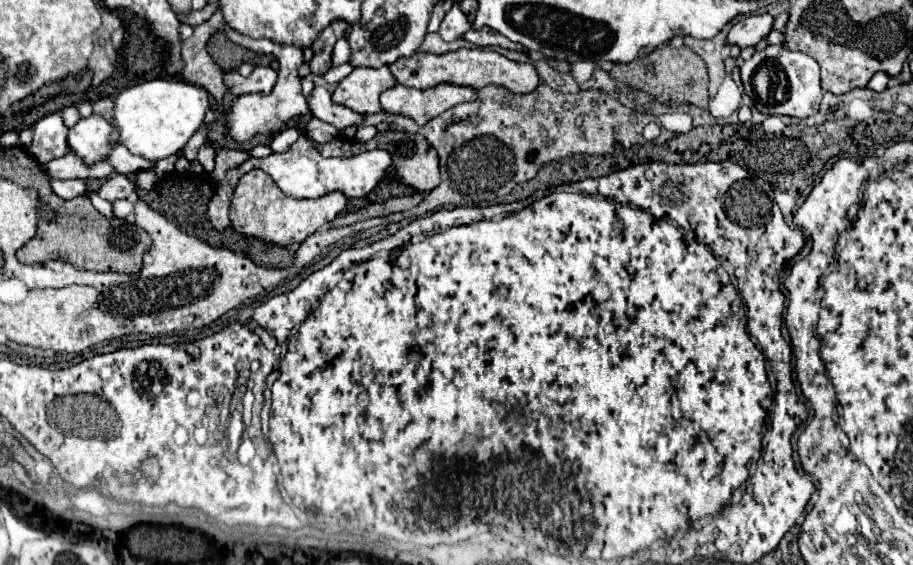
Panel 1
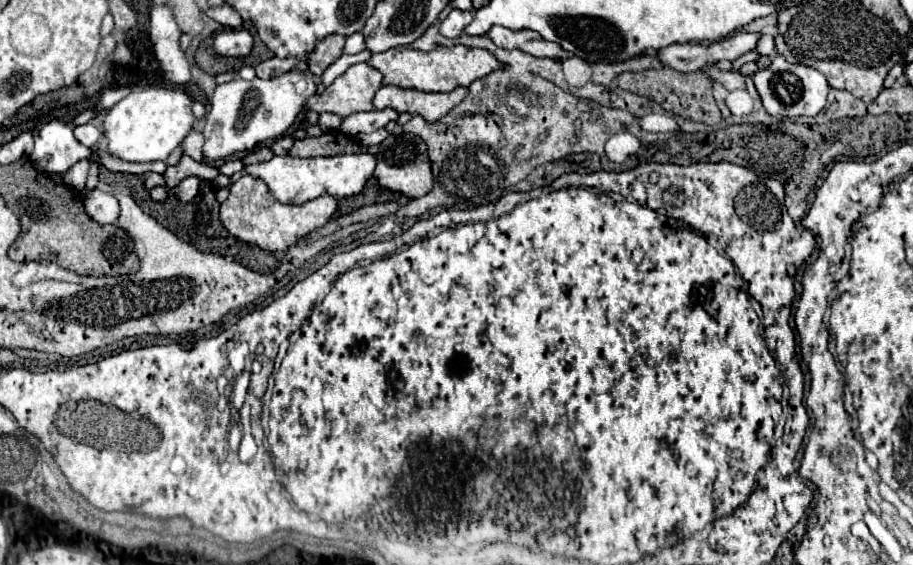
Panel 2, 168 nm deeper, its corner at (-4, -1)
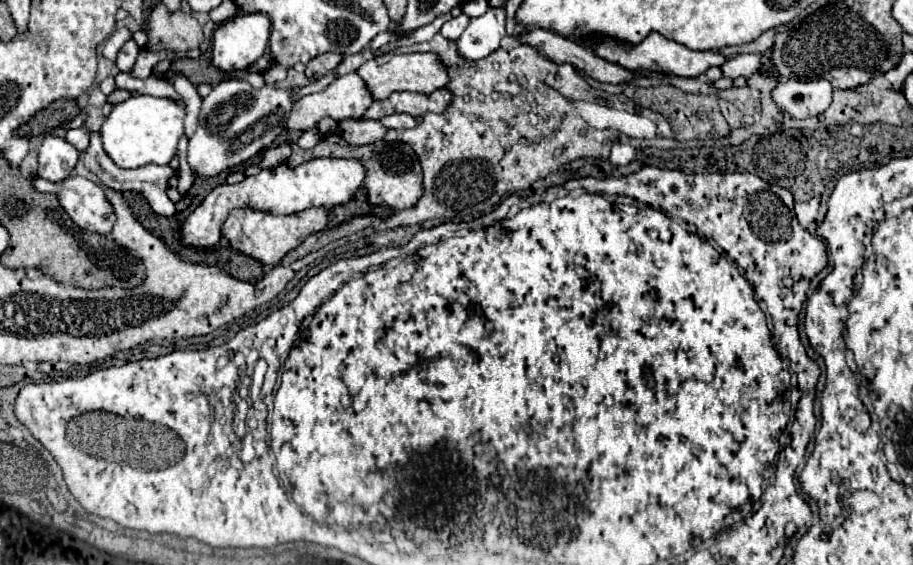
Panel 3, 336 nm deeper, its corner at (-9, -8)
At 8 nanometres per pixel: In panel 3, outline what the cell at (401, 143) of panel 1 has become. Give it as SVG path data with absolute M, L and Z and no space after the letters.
M327 134L315 148L311 150L303 150L297 144L291 144L291 156L287 160L287 164L291 168L309 162L313 158L353 158L359 160L365 168L367 168L367 178L365 178L365 188L369 192L369 202L379 206L391 206L393 210L405 210L405 208L413 208L419 198L423 196L423 170L419 164L419 158L415 154L415 150L409 144L397 144L397 142L373 142L367 146L349 146L343 136L339 134Z

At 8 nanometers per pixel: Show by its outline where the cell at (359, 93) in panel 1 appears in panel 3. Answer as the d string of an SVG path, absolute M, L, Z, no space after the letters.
M351 72L351 74L345 74L345 76L337 76L337 80L323 92L317 92L317 94L309 94L309 96L303 96L299 98L295 104L293 104L293 112L287 120L287 128L295 128L295 130L311 130L317 126L317 122L325 116L333 118L335 122L341 122L341 120L361 120L363 114L367 112L367 108L373 104L373 94L371 90L367 88L365 80L357 74L357 72Z

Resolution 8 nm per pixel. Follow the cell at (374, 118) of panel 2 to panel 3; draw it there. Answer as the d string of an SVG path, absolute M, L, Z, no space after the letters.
M391 114L391 116L385 116L381 124L385 128L415 128L417 120L409 114Z

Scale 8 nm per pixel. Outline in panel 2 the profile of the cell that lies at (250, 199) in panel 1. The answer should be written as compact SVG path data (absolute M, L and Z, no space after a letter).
M244 175L230 187L228 199L220 205L220 221L232 237L270 253L284 253L310 231L322 227L334 215L336 207L336 199L330 195L316 197L302 205L284 205L270 195L260 179Z

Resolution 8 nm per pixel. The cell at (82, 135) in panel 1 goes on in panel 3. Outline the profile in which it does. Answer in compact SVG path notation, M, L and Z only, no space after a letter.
M83 126L83 128L75 128L75 130L69 130L67 136L65 136L79 152L85 152L87 146L89 146L89 130Z

